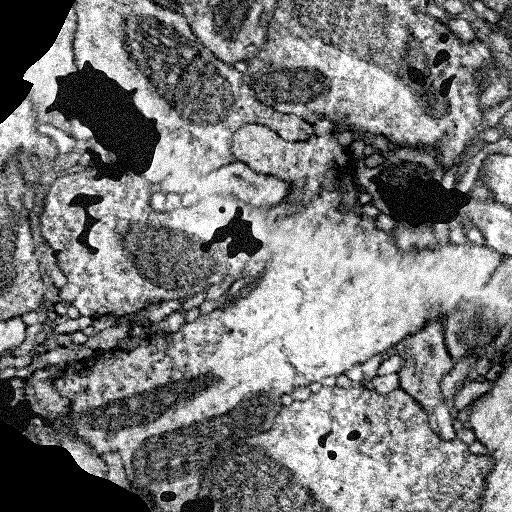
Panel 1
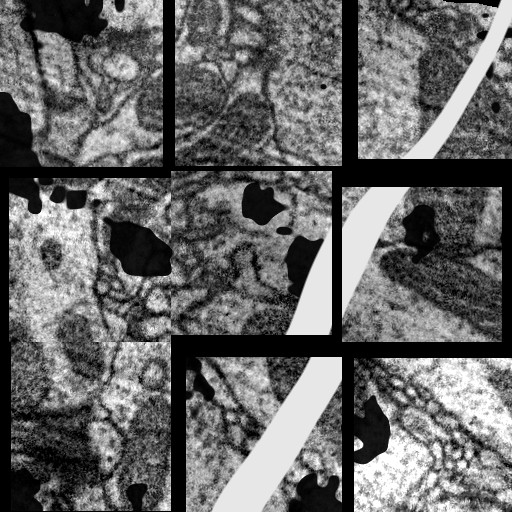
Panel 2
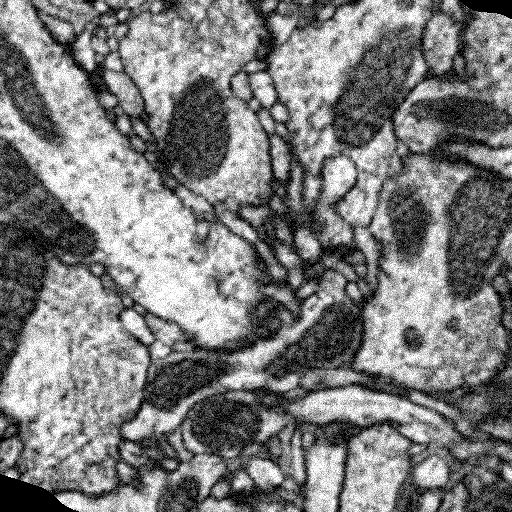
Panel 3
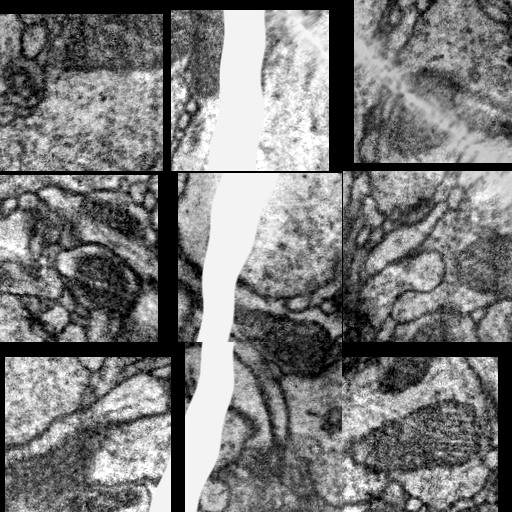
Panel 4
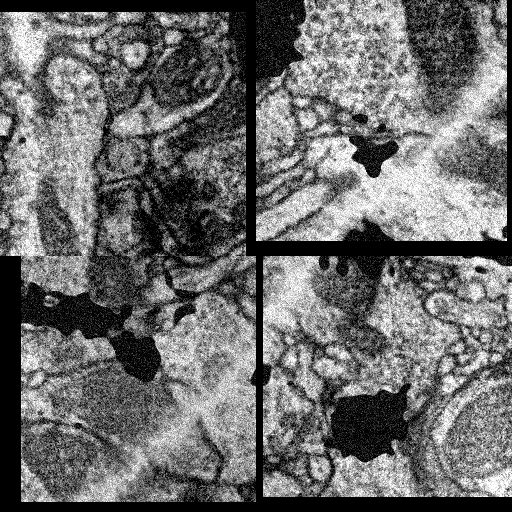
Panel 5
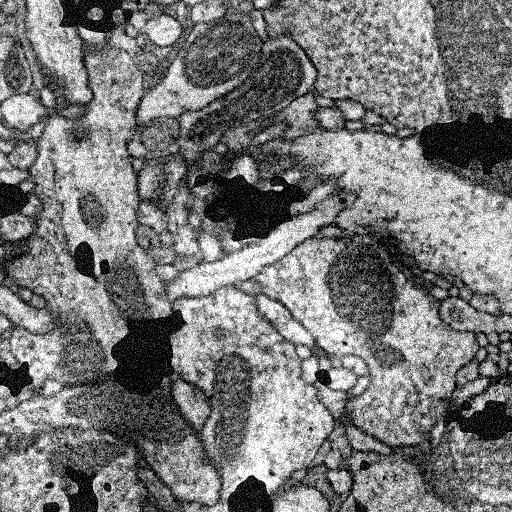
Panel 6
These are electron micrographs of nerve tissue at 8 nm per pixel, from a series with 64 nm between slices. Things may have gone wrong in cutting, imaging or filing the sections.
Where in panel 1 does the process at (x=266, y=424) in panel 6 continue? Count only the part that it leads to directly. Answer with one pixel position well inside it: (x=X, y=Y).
(x=170, y=103)

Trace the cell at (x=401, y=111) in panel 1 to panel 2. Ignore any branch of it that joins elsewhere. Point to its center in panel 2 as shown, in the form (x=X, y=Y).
(x=55, y=354)

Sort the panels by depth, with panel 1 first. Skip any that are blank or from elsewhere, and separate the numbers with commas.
1, 4, 3, 2, 6, 5

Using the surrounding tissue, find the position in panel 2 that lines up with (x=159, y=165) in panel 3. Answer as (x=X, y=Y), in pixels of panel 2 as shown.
(x=362, y=364)

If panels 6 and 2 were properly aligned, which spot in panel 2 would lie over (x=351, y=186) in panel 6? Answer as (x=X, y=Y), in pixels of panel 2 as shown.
(x=281, y=241)

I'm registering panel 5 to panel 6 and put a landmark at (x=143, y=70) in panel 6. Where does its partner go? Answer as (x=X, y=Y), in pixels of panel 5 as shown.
(x=109, y=90)

